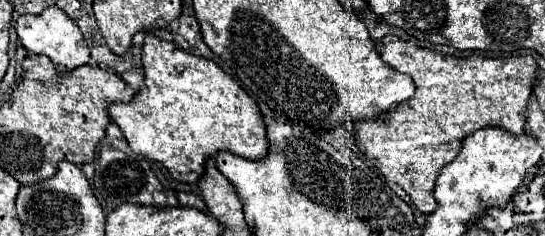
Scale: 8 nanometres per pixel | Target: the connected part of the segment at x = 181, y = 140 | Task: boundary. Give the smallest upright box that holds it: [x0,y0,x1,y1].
[108,34,268,184]

